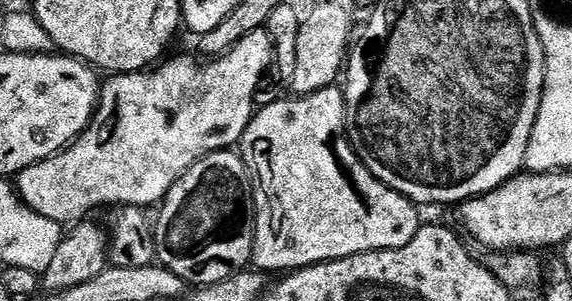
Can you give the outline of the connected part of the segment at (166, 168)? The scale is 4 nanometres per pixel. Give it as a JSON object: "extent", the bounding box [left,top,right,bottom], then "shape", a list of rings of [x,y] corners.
{"extent":[17,30,275,225],"shape":[[[267,30],[249,33],[226,55],[210,61],[190,59],[187,55],[170,59],[160,62],[154,69],[130,71],[127,75],[112,74],[108,78],[111,80],[100,86],[95,116],[75,141],[53,157],[19,172],[17,190],[26,207],[60,225],[86,220],[90,216],[87,214],[98,207],[111,209],[122,205],[151,209],[151,206],[162,204],[173,185],[193,164],[215,151],[234,148],[242,140],[257,110],[255,94],[262,84],[259,82],[275,62],[273,41]]]}

